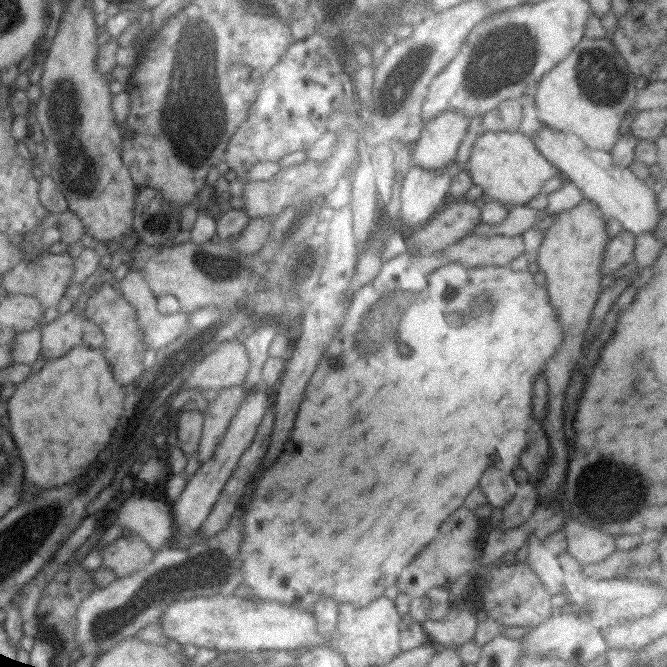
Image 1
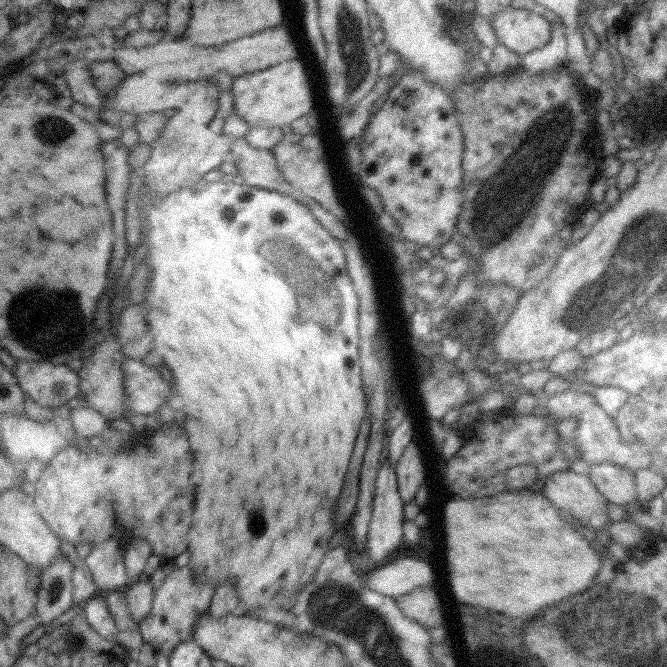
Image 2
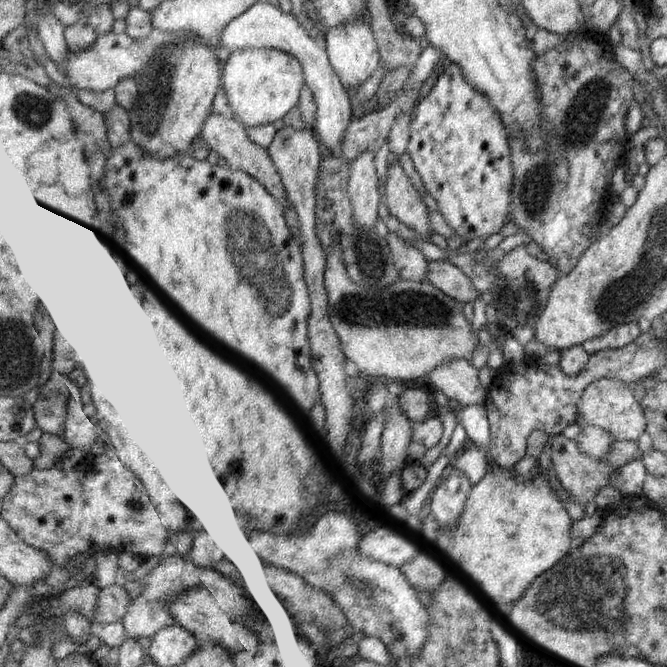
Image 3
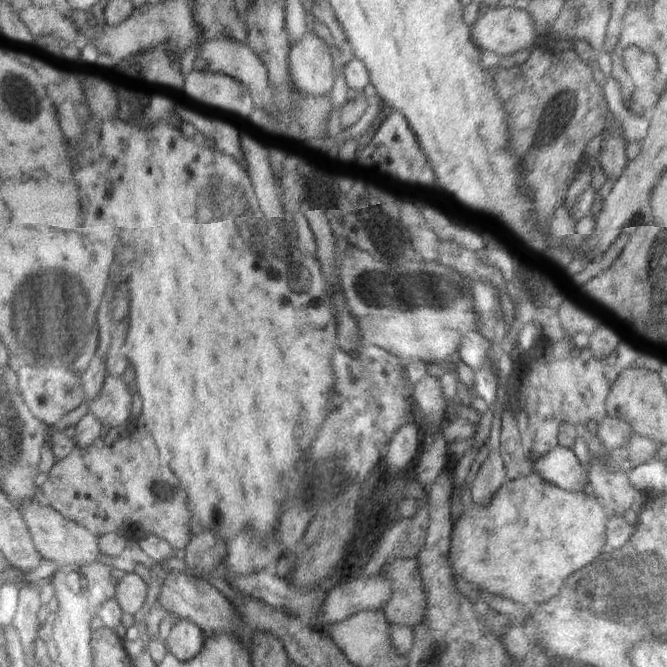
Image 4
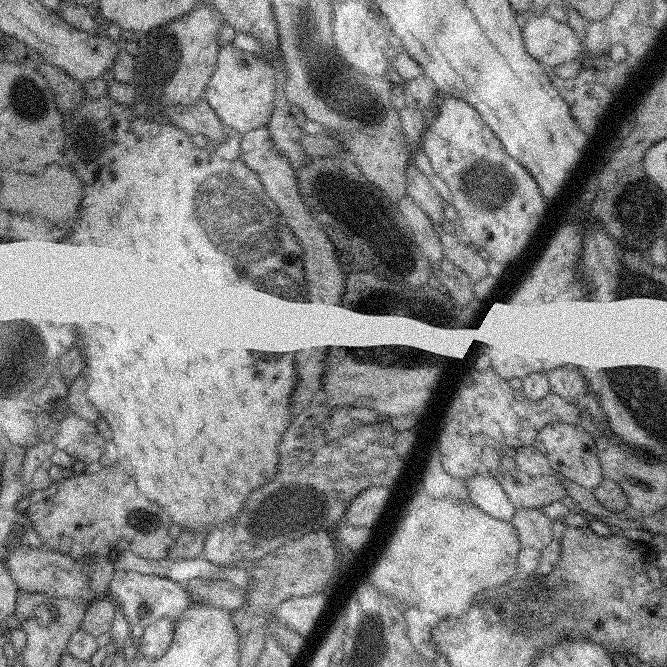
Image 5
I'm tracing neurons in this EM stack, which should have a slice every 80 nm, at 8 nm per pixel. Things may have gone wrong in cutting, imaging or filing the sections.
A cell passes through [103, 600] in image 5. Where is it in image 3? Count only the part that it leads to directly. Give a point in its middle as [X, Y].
[113, 602]

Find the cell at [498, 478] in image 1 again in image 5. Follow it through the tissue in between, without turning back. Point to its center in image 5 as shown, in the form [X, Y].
[81, 437]

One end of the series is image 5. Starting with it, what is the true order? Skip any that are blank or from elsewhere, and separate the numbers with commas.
5, 4, 3, 2, 1

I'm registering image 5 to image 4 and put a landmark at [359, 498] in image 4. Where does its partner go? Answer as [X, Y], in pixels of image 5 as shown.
[338, 531]

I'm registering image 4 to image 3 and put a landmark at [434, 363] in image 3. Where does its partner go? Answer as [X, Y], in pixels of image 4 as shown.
[465, 346]

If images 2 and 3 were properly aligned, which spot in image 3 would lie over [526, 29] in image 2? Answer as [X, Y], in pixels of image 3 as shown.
[563, 10]

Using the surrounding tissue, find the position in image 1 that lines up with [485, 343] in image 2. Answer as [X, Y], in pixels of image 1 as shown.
[147, 233]

